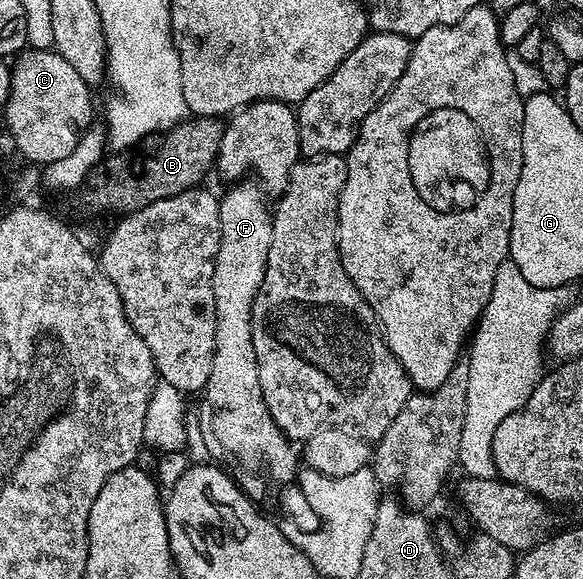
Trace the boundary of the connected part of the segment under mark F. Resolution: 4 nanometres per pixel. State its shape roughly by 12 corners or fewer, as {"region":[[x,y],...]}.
{"region":[[254,180],[219,197],[205,447],[247,497],[296,476],[251,334],[273,213]]}

